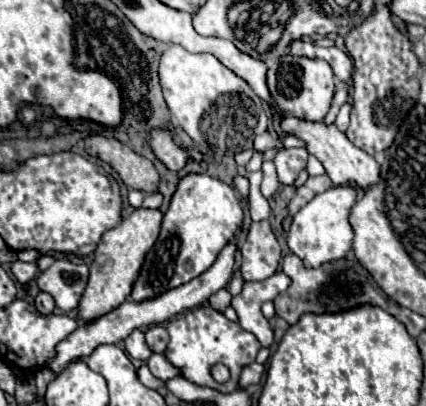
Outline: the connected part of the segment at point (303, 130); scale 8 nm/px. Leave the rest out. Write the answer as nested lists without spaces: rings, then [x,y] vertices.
[[[284,112],[280,116],[280,128],[284,134],[300,138],[306,144],[306,150],[316,156],[322,166],[326,168],[326,174],[330,176],[330,180],[340,186],[340,184],[356,184],[360,188],[368,188],[372,184],[376,184],[380,180],[380,164],[366,154],[364,150],[360,150],[358,146],[354,146],[344,132],[340,132],[336,128],[336,124],[324,124],[324,122],[312,122],[312,120],[304,120],[298,118],[290,112]]]

